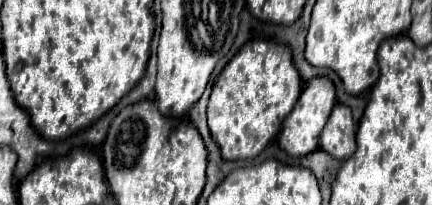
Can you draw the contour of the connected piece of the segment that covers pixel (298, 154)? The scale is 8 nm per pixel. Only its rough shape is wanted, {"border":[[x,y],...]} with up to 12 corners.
{"border":[[328,78],[306,82],[282,124],[280,148],[292,158],[318,150],[334,104]]}

